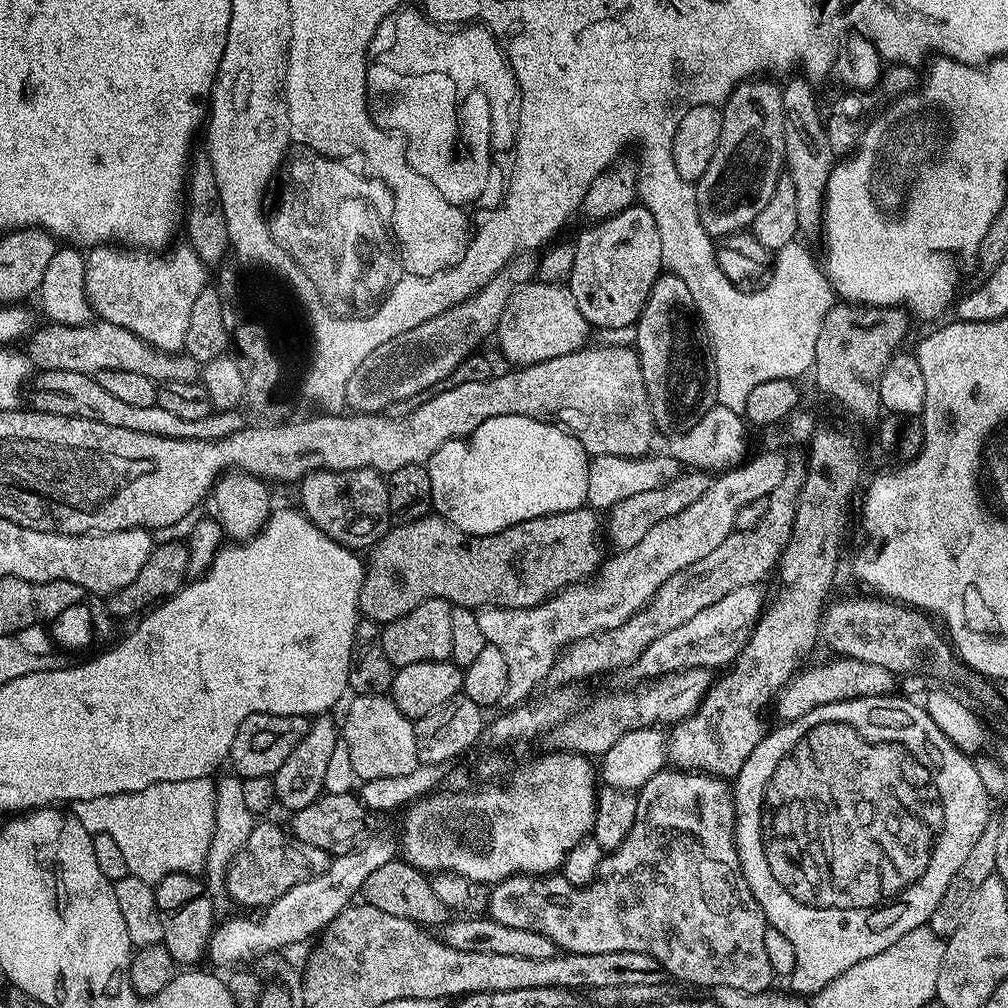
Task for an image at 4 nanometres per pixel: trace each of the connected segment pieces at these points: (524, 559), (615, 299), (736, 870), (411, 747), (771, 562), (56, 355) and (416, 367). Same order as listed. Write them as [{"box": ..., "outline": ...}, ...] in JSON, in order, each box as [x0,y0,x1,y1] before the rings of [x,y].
[{"box":[360,506,606,626],"outline":[[[587,506],[559,512],[556,516],[518,522],[506,530],[485,536],[466,534],[449,520],[429,514],[409,524],[397,523],[389,527],[388,533],[371,549],[372,557],[367,557],[364,585],[360,591],[360,610],[367,619],[383,626],[402,618],[402,614],[410,614],[414,606],[427,600],[446,600],[453,606],[473,610],[489,606],[533,608],[548,597],[595,577],[606,556],[603,543],[601,513]]]},{"box":[566,206,664,329],"outline":[[[633,206],[622,210],[618,214],[614,214],[608,220],[601,220],[588,226],[588,229],[574,240],[576,245],[576,253],[574,254],[574,270],[569,274],[566,281],[566,287],[572,293],[574,302],[578,306],[578,310],[584,315],[585,320],[593,329],[596,328],[624,328],[635,325],[640,319],[640,311],[644,309],[644,303],[648,300],[650,290],[654,286],[654,282],[662,274],[662,261],[664,259],[664,251],[662,250],[662,238],[658,234],[658,222],[654,222],[654,214],[650,214],[650,210],[646,210],[642,206]]]},{"box":[486,770,774,994],"outline":[[[665,770],[658,774],[654,774],[654,778],[650,778],[650,782],[646,782],[641,786],[638,790],[636,801],[638,802],[638,810],[636,811],[636,817],[634,818],[634,826],[630,826],[630,834],[626,834],[622,846],[618,846],[614,851],[605,855],[604,861],[598,866],[598,874],[591,882],[589,882],[589,884],[583,884],[580,888],[575,888],[572,883],[563,876],[563,874],[527,876],[524,873],[520,873],[516,876],[511,876],[506,880],[501,880],[499,884],[493,885],[493,888],[489,891],[488,907],[486,909],[489,916],[498,922],[501,922],[502,925],[517,927],[520,930],[534,930],[534,934],[546,934],[546,938],[550,938],[550,942],[554,942],[557,949],[563,950],[564,952],[577,952],[578,954],[610,954],[610,950],[638,950],[638,954],[650,954],[650,958],[658,958],[658,962],[664,967],[665,973],[667,973],[671,979],[673,976],[674,979],[681,980],[684,984],[697,984],[698,987],[709,988],[709,990],[715,990],[722,986],[730,986],[734,990],[742,990],[748,994],[758,994],[759,992],[769,991],[769,989],[773,987],[772,980],[774,981],[774,973],[770,966],[770,958],[766,958],[766,930],[770,925],[768,919],[764,916],[762,906],[758,906],[758,902],[754,898],[754,894],[750,890],[750,886],[742,874],[740,859],[736,853],[736,798],[733,789],[730,787],[729,781],[699,770]]]},{"box":[342,695,421,781],"outline":[[[353,695],[351,699],[347,701],[348,713],[344,716],[344,724],[342,720],[342,742],[350,750],[357,781],[409,774],[421,764],[414,738],[416,725],[402,714],[402,710],[398,710],[391,698],[387,695]]]},{"box":[551,459,805,684],"outline":[[[793,459],[788,465],[786,478],[782,478],[782,482],[778,482],[778,486],[774,486],[774,490],[766,497],[766,514],[762,514],[753,528],[745,532],[733,530],[716,549],[706,554],[706,558],[698,558],[698,562],[674,574],[656,591],[649,604],[635,612],[622,627],[572,641],[556,659],[551,679],[560,684],[572,684],[575,680],[592,680],[595,676],[616,672],[627,664],[628,667],[635,665],[642,650],[646,650],[654,638],[662,638],[662,634],[674,630],[674,626],[682,626],[682,622],[694,618],[698,610],[714,606],[714,602],[730,594],[730,590],[738,590],[738,586],[760,584],[771,572],[773,575],[796,521],[796,499],[800,497],[804,485],[805,471],[805,461]]]},{"box":[26,320,202,385],"outline":[[[105,320],[80,325],[51,322],[45,325],[45,328],[37,327],[26,340],[26,355],[37,369],[74,370],[74,374],[87,376],[95,376],[102,370],[131,370],[133,374],[143,374],[156,381],[157,385],[166,382],[195,384],[201,379],[202,368],[199,363],[196,365],[195,355],[183,351],[163,352],[138,338],[138,334],[130,334],[130,330],[122,330],[122,326],[114,326]]]},{"box":[345,255,537,414],"outline":[[[531,255],[517,256],[460,304],[453,304],[445,312],[378,346],[346,382],[345,405],[356,414],[380,414],[391,409],[388,408],[391,404],[400,404],[411,396],[419,397],[443,385],[447,381],[444,379],[471,354],[480,340],[495,333],[512,293],[519,285],[527,284],[533,279],[536,265],[537,261]]]}]

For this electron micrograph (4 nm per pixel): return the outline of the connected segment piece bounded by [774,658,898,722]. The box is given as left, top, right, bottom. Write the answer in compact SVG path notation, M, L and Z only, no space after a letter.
M847 658L831 659L825 664L816 664L813 668L806 669L807 667L805 667L803 670L797 671L792 679L780 689L780 693L776 695L774 701L777 721L797 720L810 714L810 710L814 710L818 706L826 706L834 702L890 696L897 691L898 676L888 670L886 666L871 665L870 662Z

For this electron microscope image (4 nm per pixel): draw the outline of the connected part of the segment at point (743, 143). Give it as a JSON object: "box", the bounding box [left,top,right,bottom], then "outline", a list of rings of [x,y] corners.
{"box":[695,78,785,238],"outline":[[[749,78],[729,94],[722,105],[722,130],[720,141],[714,150],[714,158],[710,158],[710,166],[706,166],[706,174],[695,181],[696,201],[698,202],[698,218],[702,218],[702,226],[709,236],[719,238],[735,232],[751,229],[754,218],[762,214],[766,202],[770,202],[770,194],[774,194],[774,186],[785,171],[784,162],[784,103],[782,88],[778,83],[771,84],[766,78]]]}

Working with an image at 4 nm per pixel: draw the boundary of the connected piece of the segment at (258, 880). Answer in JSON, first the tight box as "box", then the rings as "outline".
{"box":[226,823,329,910],"outline":[[[257,823],[250,838],[246,838],[246,842],[230,862],[226,877],[227,895],[232,895],[238,903],[250,907],[247,909],[258,910],[271,904],[273,900],[286,894],[290,886],[298,886],[298,882],[306,882],[328,868],[329,853],[318,846],[302,843],[285,829],[284,832],[276,824]]]}

